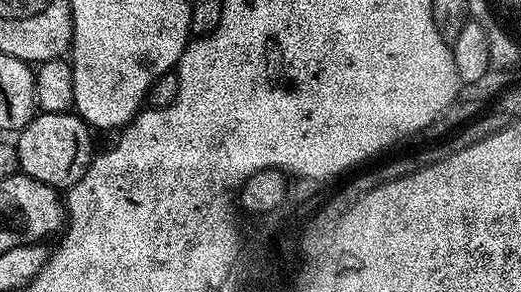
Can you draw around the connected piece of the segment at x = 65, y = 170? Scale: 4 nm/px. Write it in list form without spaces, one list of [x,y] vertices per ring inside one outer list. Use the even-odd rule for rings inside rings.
[[[35,113],[34,119],[16,134],[19,171],[32,180],[40,180],[55,188],[76,185],[89,168],[95,153],[94,146],[90,143],[90,134],[92,135],[91,127],[77,113]]]

